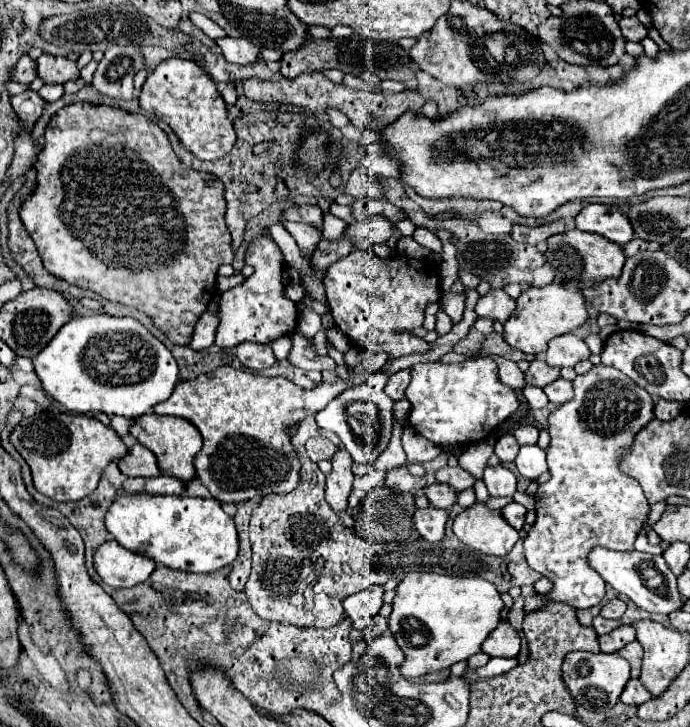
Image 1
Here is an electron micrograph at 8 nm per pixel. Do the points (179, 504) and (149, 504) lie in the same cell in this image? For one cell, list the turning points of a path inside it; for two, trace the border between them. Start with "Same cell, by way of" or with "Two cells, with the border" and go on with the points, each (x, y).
Same cell, by way of (157, 520)

